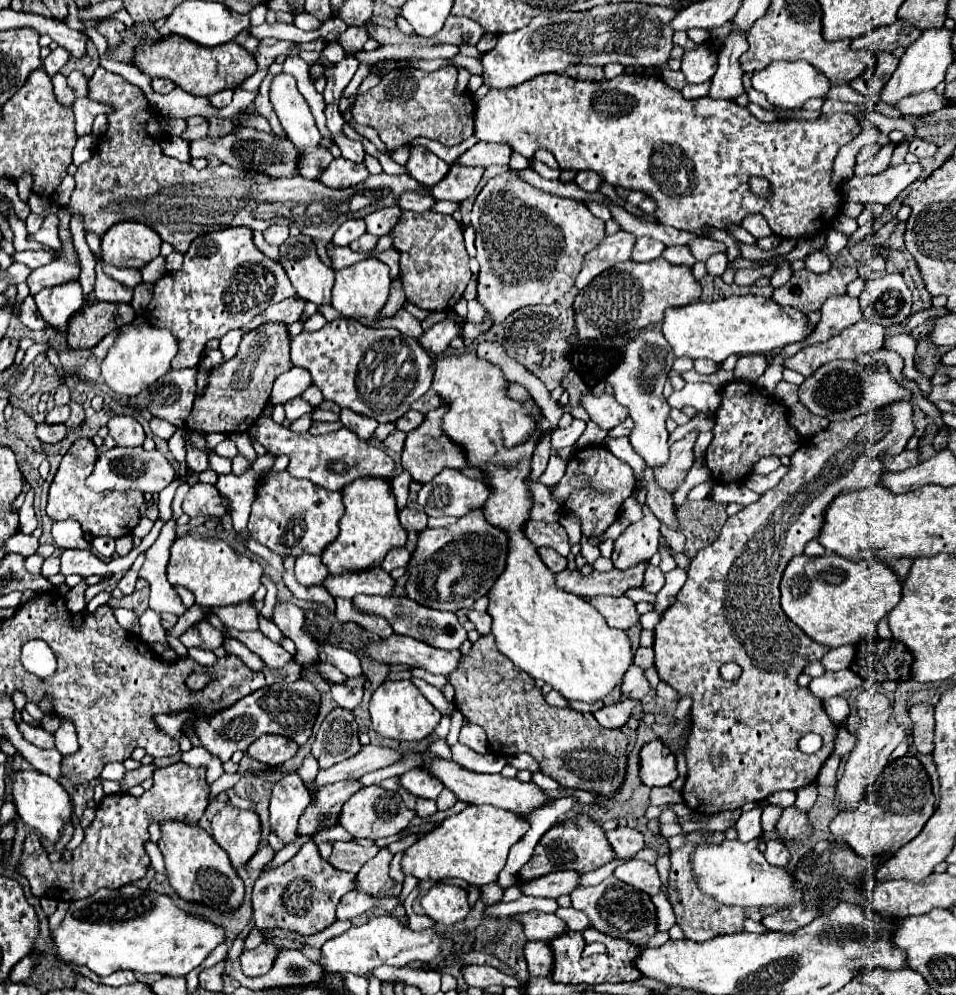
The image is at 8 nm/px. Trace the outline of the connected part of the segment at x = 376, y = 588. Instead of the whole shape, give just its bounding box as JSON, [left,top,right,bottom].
[322,566,394,600]

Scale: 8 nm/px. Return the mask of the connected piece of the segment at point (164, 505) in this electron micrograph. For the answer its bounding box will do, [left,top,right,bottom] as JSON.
[158,480,182,522]

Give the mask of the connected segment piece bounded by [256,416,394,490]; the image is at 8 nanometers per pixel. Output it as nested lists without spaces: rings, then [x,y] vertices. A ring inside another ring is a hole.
[[[260,416],[256,440],[262,446],[266,446],[268,452],[272,452],[274,456],[288,454],[290,456],[288,472],[292,476],[316,482],[326,490],[342,490],[342,486],[346,486],[348,482],[354,482],[356,478],[370,478],[370,476],[388,478],[394,470],[394,460],[386,454],[386,450],[356,438],[356,434],[352,434],[346,428],[340,428],[338,432],[330,432],[322,436],[312,436],[308,432],[298,436],[298,434],[292,434],[288,428],[276,424],[272,416]]]

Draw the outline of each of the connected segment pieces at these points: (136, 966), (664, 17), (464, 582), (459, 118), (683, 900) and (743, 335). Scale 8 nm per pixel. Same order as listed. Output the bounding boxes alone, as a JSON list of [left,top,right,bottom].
[[52,884,224,976],[482,4,676,88],[406,510,508,610],[354,66,474,152],[668,834,746,942],[662,296,814,364]]

